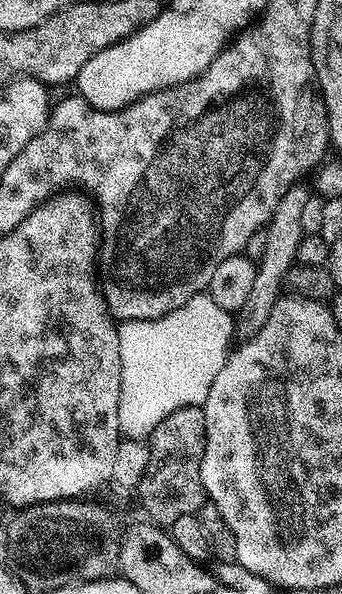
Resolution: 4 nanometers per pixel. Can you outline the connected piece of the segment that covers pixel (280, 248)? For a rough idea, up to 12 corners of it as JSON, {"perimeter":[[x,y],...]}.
{"perimeter":[[311,194],[281,197],[266,227],[266,249],[235,326],[253,337],[282,297],[296,263],[300,217]]}

